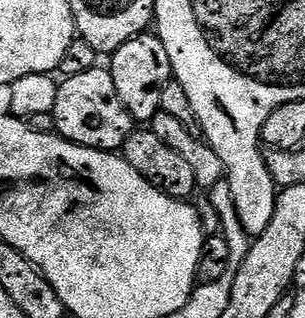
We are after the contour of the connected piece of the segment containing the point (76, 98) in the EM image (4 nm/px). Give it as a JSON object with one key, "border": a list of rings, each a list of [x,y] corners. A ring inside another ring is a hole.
{"border":[[[105,68],[79,72],[79,76],[65,78],[58,85],[52,116],[55,131],[60,137],[96,150],[120,151],[135,129],[133,117],[127,108],[123,108],[119,92],[115,92],[115,80]]]}

